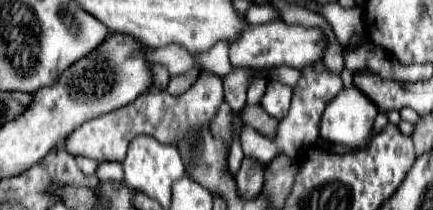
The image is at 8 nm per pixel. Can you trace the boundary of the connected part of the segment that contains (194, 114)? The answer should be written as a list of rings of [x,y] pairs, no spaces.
[[[209,75],[203,77],[203,81],[197,81],[195,87],[189,87],[189,91],[171,97],[167,93],[153,93],[153,95],[139,95],[133,103],[127,107],[121,107],[117,111],[111,111],[107,115],[95,117],[87,123],[83,123],[79,129],[75,129],[67,137],[65,149],[71,155],[85,155],[95,161],[123,161],[127,153],[127,145],[135,135],[151,135],[161,143],[175,145],[185,159],[193,157],[193,145],[189,145],[189,133],[193,129],[203,129],[209,125],[209,121],[217,115],[221,103],[225,101],[223,85],[219,77]]]

